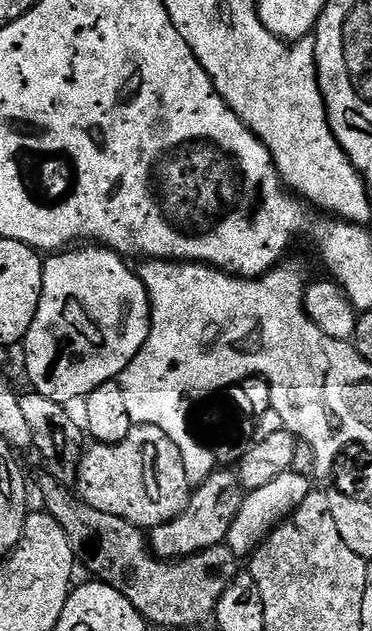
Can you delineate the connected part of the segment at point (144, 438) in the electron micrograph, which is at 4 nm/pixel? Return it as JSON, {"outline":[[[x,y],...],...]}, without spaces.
{"outline":[[[133,425],[130,435],[122,439],[122,443],[113,445],[89,444],[83,450],[78,461],[78,496],[90,507],[98,511],[106,511],[110,515],[118,515],[118,519],[126,519],[142,530],[151,531],[154,527],[165,525],[174,519],[186,507],[190,496],[188,485],[189,466],[182,459],[178,447],[161,431],[159,427],[149,425]]]}

